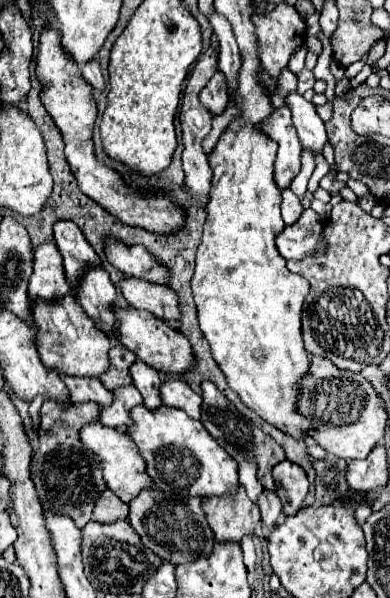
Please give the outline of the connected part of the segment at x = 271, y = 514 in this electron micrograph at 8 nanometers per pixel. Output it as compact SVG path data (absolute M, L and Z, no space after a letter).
M264 490L258 496L258 506L260 506L260 514L262 514L262 524L268 526L268 528L274 528L280 520L280 514L282 514L280 498L274 492Z

